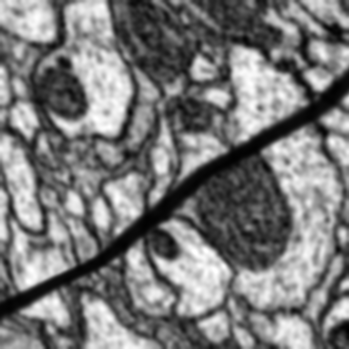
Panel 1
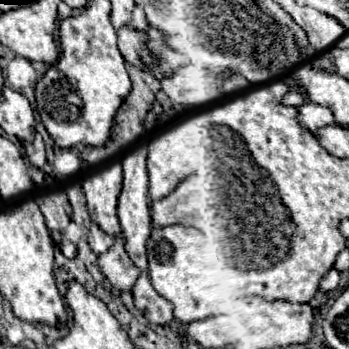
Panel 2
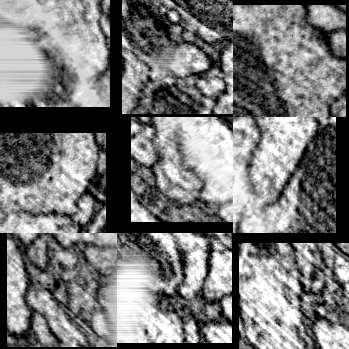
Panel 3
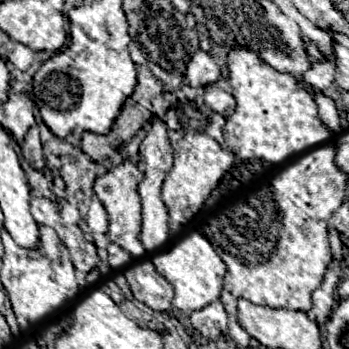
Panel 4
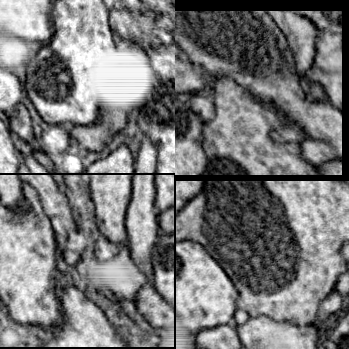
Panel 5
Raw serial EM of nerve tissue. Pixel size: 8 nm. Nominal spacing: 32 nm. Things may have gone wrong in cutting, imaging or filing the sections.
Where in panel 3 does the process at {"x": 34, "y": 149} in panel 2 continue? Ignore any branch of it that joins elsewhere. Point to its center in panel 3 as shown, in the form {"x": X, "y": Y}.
{"x": 37, "y": 252}

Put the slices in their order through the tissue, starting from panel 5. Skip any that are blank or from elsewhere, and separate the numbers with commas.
5, 2, 3, 4, 1

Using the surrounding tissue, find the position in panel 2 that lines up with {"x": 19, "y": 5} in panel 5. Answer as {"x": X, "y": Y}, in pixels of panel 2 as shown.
{"x": 23, "y": 24}

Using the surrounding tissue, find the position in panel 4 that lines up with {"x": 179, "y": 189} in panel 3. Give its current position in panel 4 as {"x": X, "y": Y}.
{"x": 154, "y": 298}

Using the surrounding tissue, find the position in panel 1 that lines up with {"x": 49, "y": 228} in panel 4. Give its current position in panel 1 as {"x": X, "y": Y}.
{"x": 51, "y": 210}

